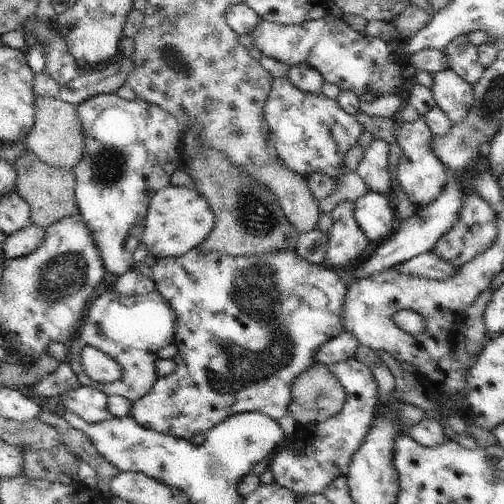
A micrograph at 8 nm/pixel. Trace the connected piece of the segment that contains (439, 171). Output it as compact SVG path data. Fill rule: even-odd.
M420 115L418 120L410 123L399 121L395 136L397 147L395 147L394 159L398 159L396 184L418 209L425 207L436 200L445 187L448 179L448 168L438 160L438 156L430 148L430 140L432 140L433 134L424 122L424 116Z

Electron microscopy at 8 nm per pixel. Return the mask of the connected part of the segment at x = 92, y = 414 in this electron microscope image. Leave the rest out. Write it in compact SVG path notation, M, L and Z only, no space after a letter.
M78 386L72 392L59 396L64 408L78 414L86 422L97 424L104 420L114 420L116 416L108 410L108 395L97 388Z

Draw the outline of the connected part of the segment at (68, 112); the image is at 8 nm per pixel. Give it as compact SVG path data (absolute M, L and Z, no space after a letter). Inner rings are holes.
M35 96L35 123L25 138L24 146L50 166L73 169L85 152L84 133L77 106L58 97Z

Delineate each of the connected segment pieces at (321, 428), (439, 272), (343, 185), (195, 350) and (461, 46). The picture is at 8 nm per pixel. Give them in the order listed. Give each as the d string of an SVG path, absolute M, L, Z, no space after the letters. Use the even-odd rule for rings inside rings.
M350 357L348 360L329 364L328 370L338 378L338 382L346 390L346 404L338 414L332 416L328 420L318 424L306 424L299 426L296 431L284 439L284 444L276 451L271 462L271 471L278 484L284 488L290 488L296 496L312 496L312 494L323 494L324 490L330 486L330 482L334 482L338 476L346 475L348 465L352 456L358 452L358 449L364 442L366 436L372 428L372 422L376 418L378 403L378 382L374 378L369 366L358 362L356 358Z
M432 249L406 260L403 264L396 264L394 270L398 274L407 274L408 276L417 276L420 278L446 280L454 276L456 267L459 265L448 264L442 258L438 258Z
M346 172L336 180L335 188L330 196L319 201L319 211L330 212L340 202L356 202L361 196L364 196L369 191L368 185L358 173Z
M196 247L178 258L170 256L157 259L151 270L155 290L162 295L166 302L171 303L171 307L176 313L177 331L174 343L178 347L178 353L173 358L177 366L174 372L166 377L158 377L158 380L152 385L152 390L132 405L130 416L134 417L134 420L142 428L148 430L170 434L174 438L182 437L184 440L196 441L210 432L212 428L216 428L223 420L243 412L263 412L274 419L282 418L289 414L289 406L292 402L291 386L296 382L296 378L316 364L318 348L322 348L322 344L326 344L331 338L336 338L344 332L342 312L344 312L344 300L346 300L348 285L353 279L351 270L340 271L328 268L325 264L310 264L296 250L280 250L280 252L262 254L262 256L254 254L254 256L234 257L223 252L202 254Z
M466 34L454 38L444 49L444 54L450 60L450 69L458 73L462 80L472 86L480 80L485 68L478 62L478 46L472 44Z

